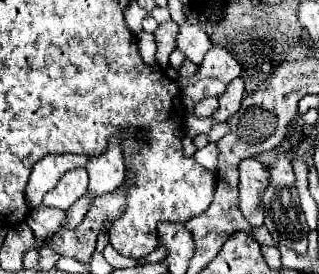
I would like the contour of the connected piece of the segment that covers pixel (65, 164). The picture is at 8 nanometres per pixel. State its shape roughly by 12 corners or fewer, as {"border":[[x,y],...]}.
{"border":[[88,154],[44,156],[32,168],[26,200],[38,208],[44,194]]}

